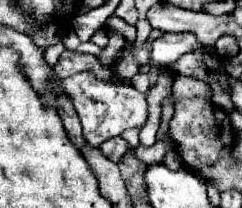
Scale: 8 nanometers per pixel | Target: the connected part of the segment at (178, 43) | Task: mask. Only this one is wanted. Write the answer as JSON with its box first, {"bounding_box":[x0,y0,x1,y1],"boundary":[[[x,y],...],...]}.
{"bounding_box":[152,32,202,66],"boundary":[[[178,32],[178,34],[164,34],[152,42],[152,62],[160,66],[174,64],[180,56],[186,52],[198,50],[202,44],[194,38],[190,32]]]}

